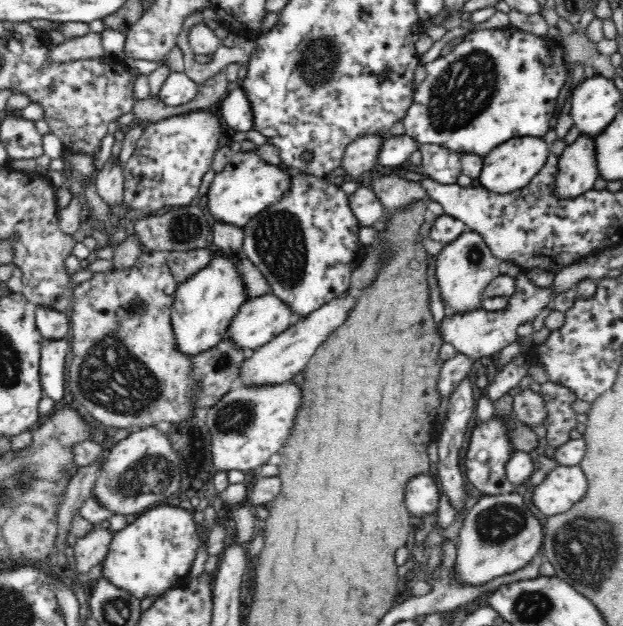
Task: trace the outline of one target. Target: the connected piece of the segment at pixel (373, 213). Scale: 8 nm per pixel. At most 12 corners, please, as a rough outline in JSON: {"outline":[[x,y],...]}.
{"outline":[[358,187],[348,202],[361,227],[385,216],[370,188]]}

